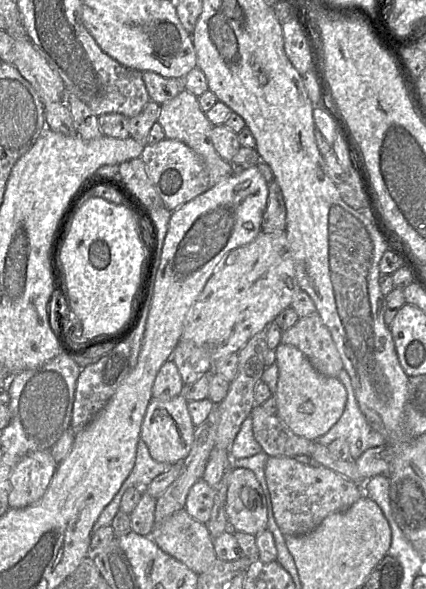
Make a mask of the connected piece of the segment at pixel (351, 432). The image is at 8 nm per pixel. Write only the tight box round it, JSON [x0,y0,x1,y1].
[313,369,387,460]

